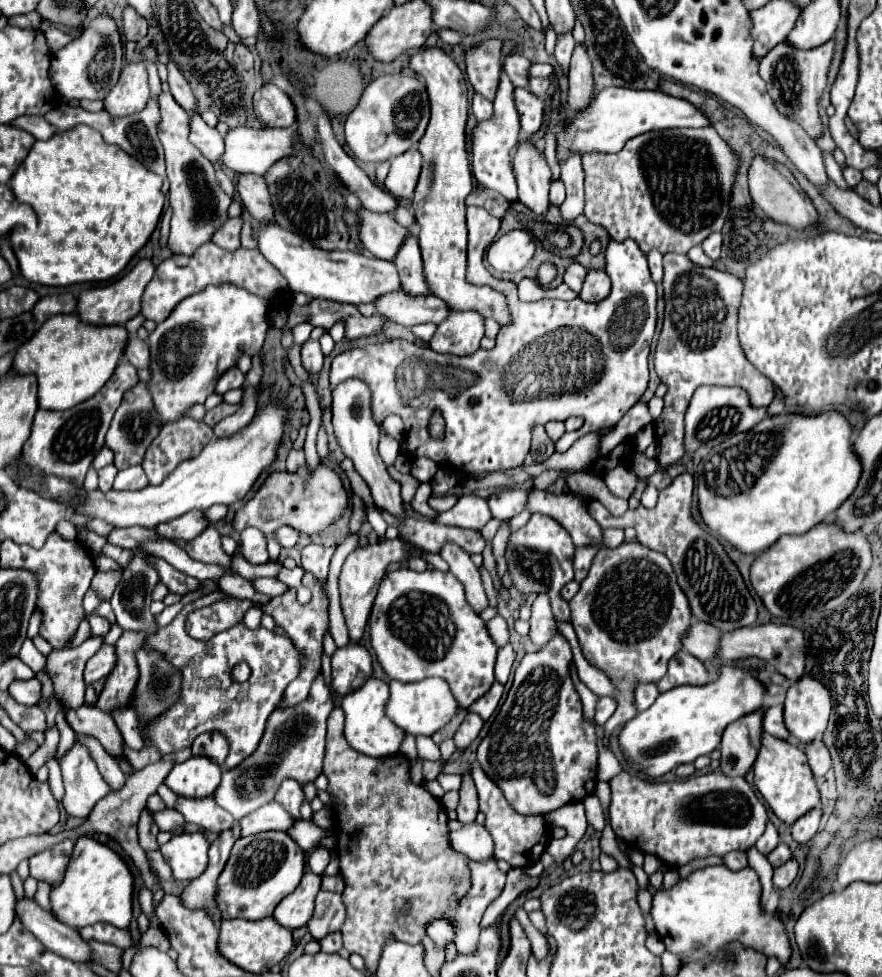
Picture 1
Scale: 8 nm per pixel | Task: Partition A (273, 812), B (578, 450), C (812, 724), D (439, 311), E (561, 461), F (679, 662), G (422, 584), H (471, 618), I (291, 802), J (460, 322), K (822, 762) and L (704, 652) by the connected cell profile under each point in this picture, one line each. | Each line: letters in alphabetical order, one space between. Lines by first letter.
A
B E
C
D
F
G H
I
J
K
L

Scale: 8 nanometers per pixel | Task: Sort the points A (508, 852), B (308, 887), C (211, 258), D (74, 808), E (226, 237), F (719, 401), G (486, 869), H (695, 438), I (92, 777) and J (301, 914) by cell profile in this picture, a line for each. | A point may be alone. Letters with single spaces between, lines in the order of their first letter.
A
B J
C
D I
E
F H
G

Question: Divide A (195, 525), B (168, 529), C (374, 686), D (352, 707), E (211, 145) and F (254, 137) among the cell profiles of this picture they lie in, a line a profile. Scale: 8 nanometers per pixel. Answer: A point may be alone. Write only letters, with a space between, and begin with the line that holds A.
A B
C D
E
F

